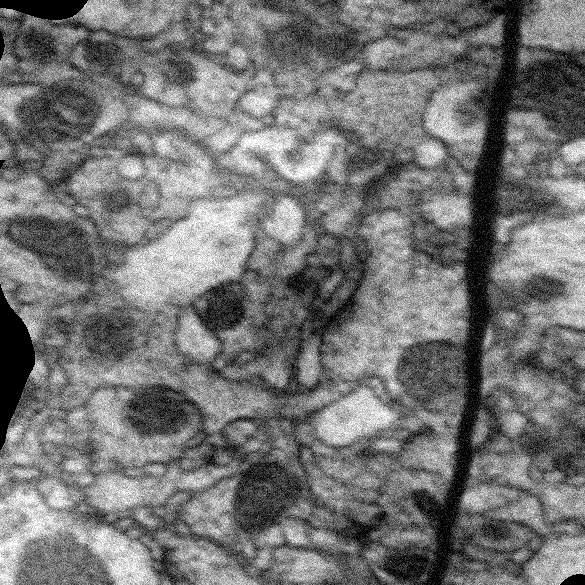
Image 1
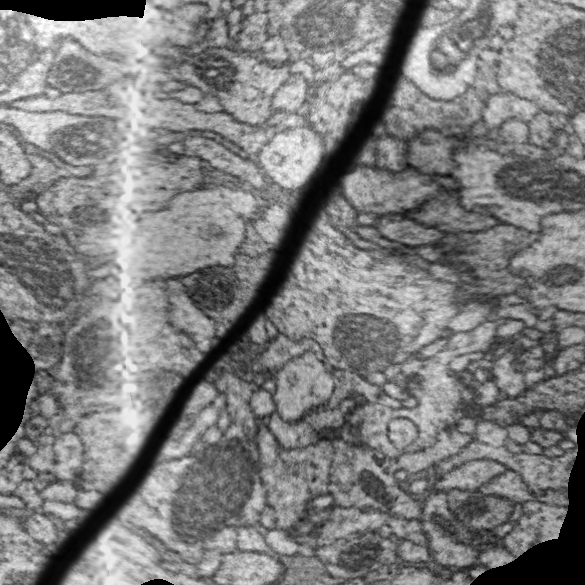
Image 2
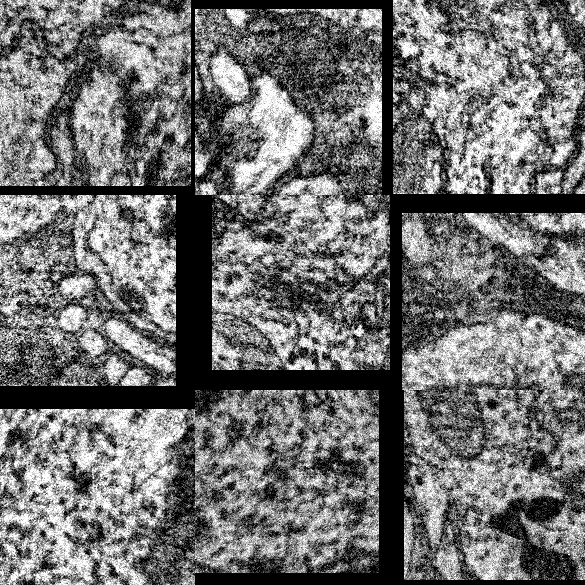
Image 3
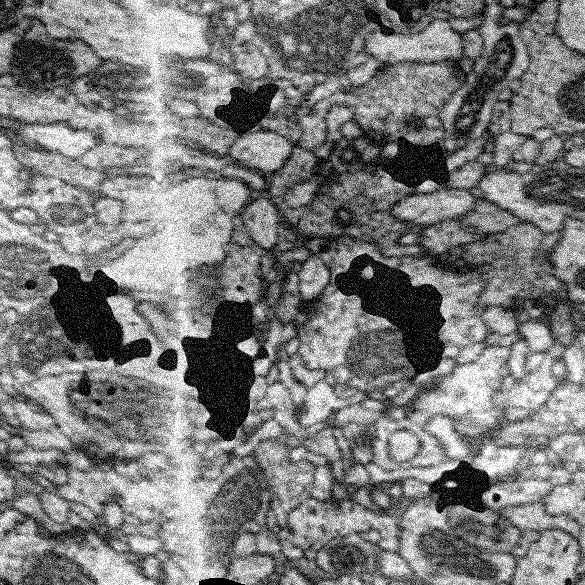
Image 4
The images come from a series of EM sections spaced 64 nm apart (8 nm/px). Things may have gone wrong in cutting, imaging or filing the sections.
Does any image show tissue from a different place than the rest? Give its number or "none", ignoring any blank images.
3

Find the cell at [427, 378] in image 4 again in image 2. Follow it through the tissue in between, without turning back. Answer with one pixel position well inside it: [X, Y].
[431, 350]

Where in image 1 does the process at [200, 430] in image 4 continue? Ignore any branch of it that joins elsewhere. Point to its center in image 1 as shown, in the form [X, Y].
[239, 432]

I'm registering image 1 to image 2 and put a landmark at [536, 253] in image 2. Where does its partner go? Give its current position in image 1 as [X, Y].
[516, 266]

